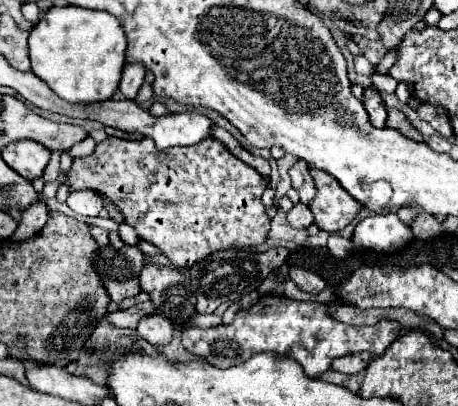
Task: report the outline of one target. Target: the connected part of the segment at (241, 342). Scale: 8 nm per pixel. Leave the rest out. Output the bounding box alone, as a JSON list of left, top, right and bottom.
[182,294,400,378]

